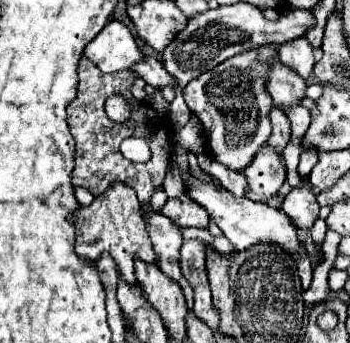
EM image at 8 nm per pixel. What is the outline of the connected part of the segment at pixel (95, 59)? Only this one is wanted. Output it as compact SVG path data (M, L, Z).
M111 20L111 22L101 30L101 34L97 34L97 36L85 46L83 56L85 56L87 60L91 60L101 72L113 74L113 72L127 70L129 66L133 66L133 62L141 62L143 52L139 50L139 46L137 46L137 42L135 42L131 30L129 30L123 22Z

